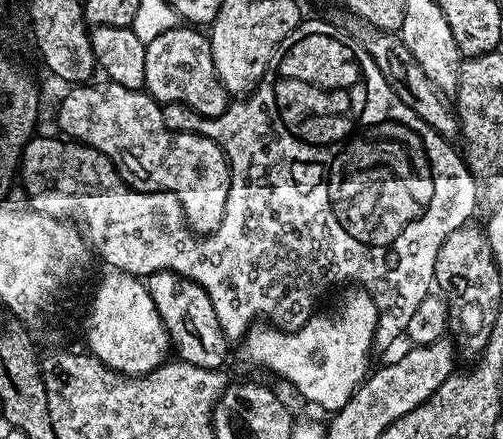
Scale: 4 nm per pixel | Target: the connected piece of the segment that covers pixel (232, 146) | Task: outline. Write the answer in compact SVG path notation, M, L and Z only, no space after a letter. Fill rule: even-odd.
M306 19L293 31L271 54L271 62L267 62L267 70L256 88L248 93L240 102L233 102L218 116L201 116L185 104L166 104L161 109L165 124L172 132L193 132L196 136L205 136L215 141L225 150L225 159L229 161L229 193L223 218L215 231L208 234L198 234L185 222L185 211L173 192L137 192L122 180L116 168L109 159L97 148L88 144L74 142L68 138L57 136L34 135L27 142L21 155L19 169L19 184L25 187L29 195L32 211L41 212L56 220L76 222L80 231L89 242L90 249L101 260L106 260L110 269L126 272L129 276L147 278L156 272L174 272L177 276L187 278L199 286L211 298L211 306L215 306L215 318L230 342L244 341L245 333L258 323L257 316L269 316L268 323L283 332L297 332L318 311L317 303L336 284L345 284L350 280L353 286L360 286L369 293L377 307L377 335L375 344L378 349L389 348L397 339L406 335L408 323L419 304L431 295L435 281L435 262L439 258L439 250L447 238L455 230L466 227L469 219L474 219L476 213L476 192L478 181L474 173L469 171L462 153L453 149L450 141L443 139L415 110L407 110L403 102L379 72L378 66L372 61L371 54L352 39L348 33L340 30L337 24L328 20Z

